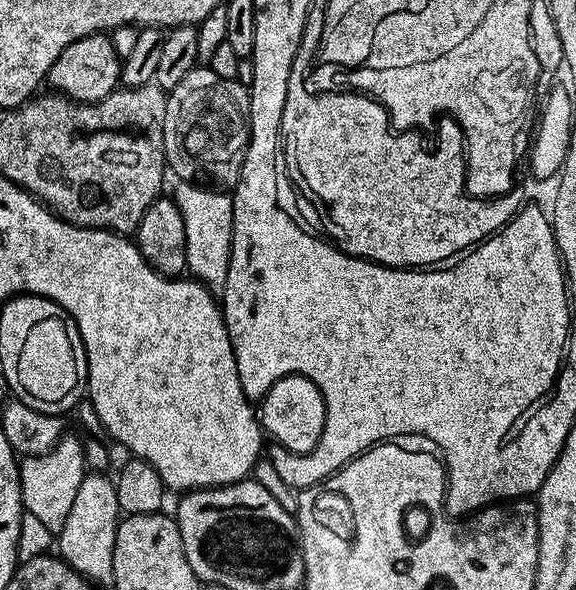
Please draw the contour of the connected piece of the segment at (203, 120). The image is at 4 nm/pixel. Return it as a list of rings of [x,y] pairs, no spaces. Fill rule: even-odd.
[[[207,66],[192,68],[185,80],[188,80],[188,156],[183,177],[193,179],[200,168],[222,183],[219,185],[233,187],[239,180],[241,162],[248,148],[249,89],[236,79],[218,78]]]

